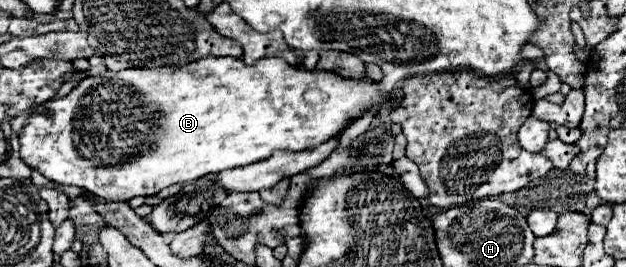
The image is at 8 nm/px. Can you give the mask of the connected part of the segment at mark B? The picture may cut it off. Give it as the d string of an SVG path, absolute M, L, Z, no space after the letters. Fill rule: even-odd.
M203 57L199 61L187 63L183 67L157 67L157 69L123 69L123 71L105 71L103 75L89 75L83 79L69 95L61 99L51 101L51 115L49 113L33 113L21 133L19 133L19 145L21 145L21 159L31 167L37 169L43 177L61 183L61 185L75 185L81 187L97 197L103 197L107 201L131 201L133 197L147 197L163 191L165 187L171 187L175 183L195 181L209 173L219 173L233 167L251 165L257 161L263 161L271 155L275 149L289 149L289 151L303 151L321 145L323 141L339 135L351 121L359 119L371 105L379 107L395 107L399 99L381 99L379 95L379 83L367 83L367 81L353 81L343 79L329 71L307 71L303 67L291 67L283 59L259 59L255 65L245 65L241 59L235 57Z

